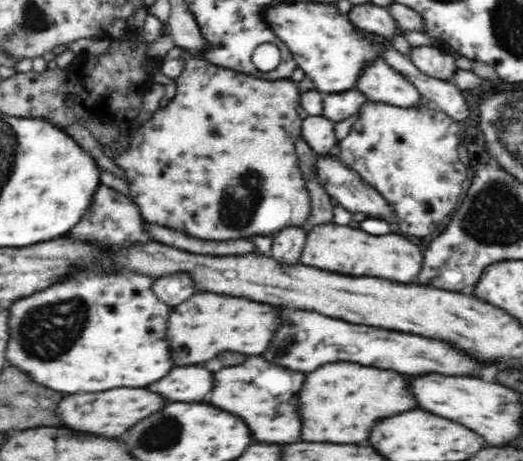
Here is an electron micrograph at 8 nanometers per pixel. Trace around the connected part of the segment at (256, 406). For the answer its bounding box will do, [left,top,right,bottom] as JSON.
[212,356,304,442]

